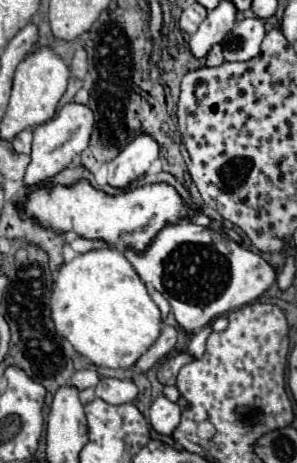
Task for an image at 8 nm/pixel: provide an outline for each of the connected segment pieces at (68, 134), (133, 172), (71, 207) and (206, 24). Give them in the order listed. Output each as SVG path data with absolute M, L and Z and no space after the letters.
M67 103L53 119L35 127L31 163L27 165L27 171L23 177L25 187L41 185L43 181L55 177L59 171L67 169L71 165L71 161L77 155L81 155L81 151L87 147L91 131L93 131L93 123L95 123L95 119L93 119L93 111L89 107L77 105L77 103Z
M139 135L133 143L123 149L111 163L109 163L109 175L107 183L117 189L127 189L131 181L139 179L149 165L157 159L159 145L149 135Z
M79 181L71 187L57 185L53 189L35 189L23 203L23 209L25 217L35 217L43 227L57 233L75 231L87 239L103 239L117 249L133 247L137 251L143 251L167 223L179 223L185 215L195 213L183 203L179 193L165 183L127 189L119 195L105 195L91 187L89 181Z
M221 1L213 11L207 13L205 21L199 25L197 33L189 39L189 51L193 57L203 59L213 45L221 43L223 37L233 29L237 9L231 1Z

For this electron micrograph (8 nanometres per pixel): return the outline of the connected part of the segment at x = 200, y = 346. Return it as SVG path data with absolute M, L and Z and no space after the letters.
M207 325L207 327L203 327L199 333L195 333L193 339L189 341L187 351L189 351L189 355L193 355L193 359L201 359L201 355L205 353L205 341L207 341L209 333L211 333L211 327Z

